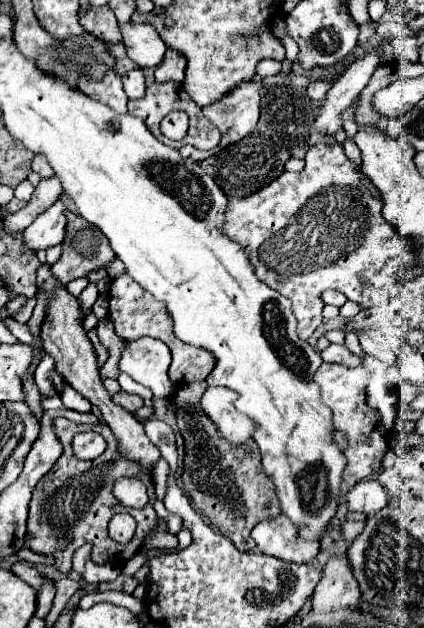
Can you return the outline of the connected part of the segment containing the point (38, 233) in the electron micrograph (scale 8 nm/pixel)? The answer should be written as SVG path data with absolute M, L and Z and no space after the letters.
M63 196L51 204L43 214L35 218L25 228L25 244L29 250L47 250L49 246L61 244L65 238L65 228L67 228L67 218L65 218L65 202Z

